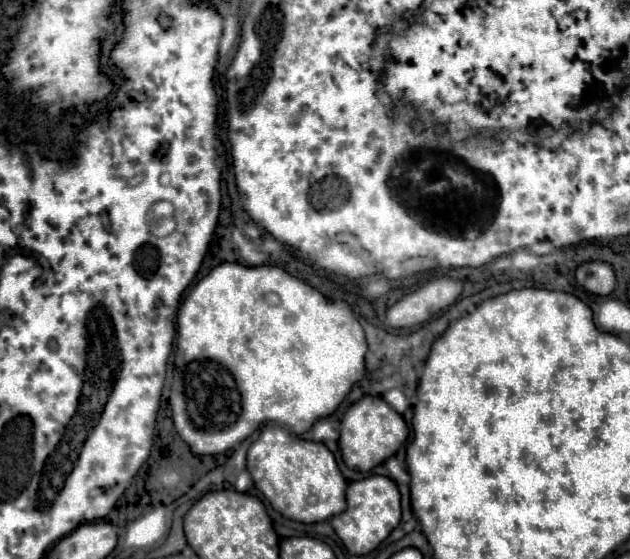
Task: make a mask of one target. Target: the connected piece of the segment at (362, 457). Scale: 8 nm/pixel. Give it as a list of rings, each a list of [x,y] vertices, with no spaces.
[[[363,396],[359,402],[355,402],[345,418],[341,420],[341,438],[339,448],[343,462],[359,472],[369,472],[371,468],[383,464],[387,458],[391,458],[399,446],[407,440],[407,424],[381,396]]]

